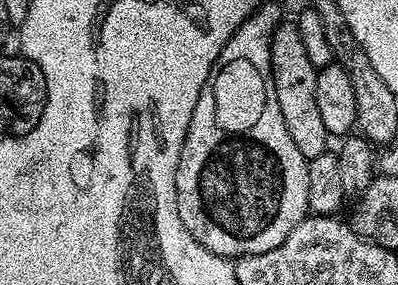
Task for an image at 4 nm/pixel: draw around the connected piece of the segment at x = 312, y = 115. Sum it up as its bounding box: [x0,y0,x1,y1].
[271,20,331,160]

